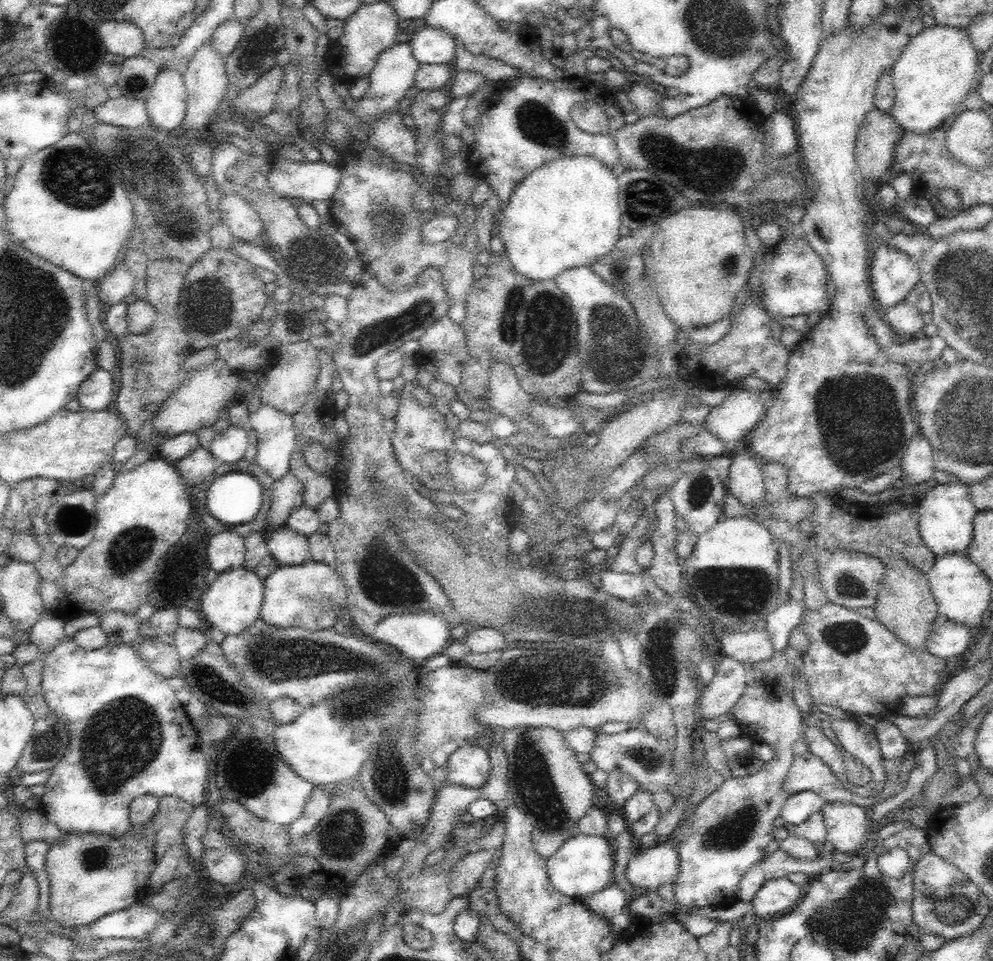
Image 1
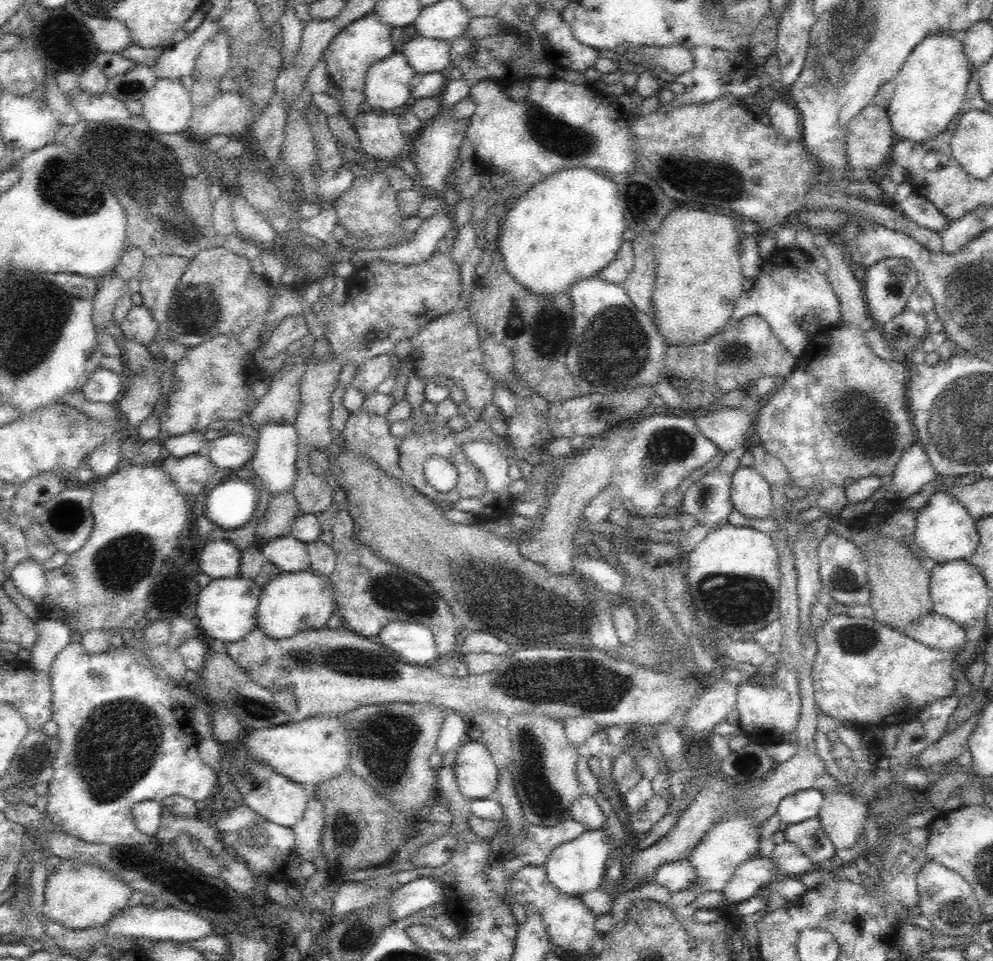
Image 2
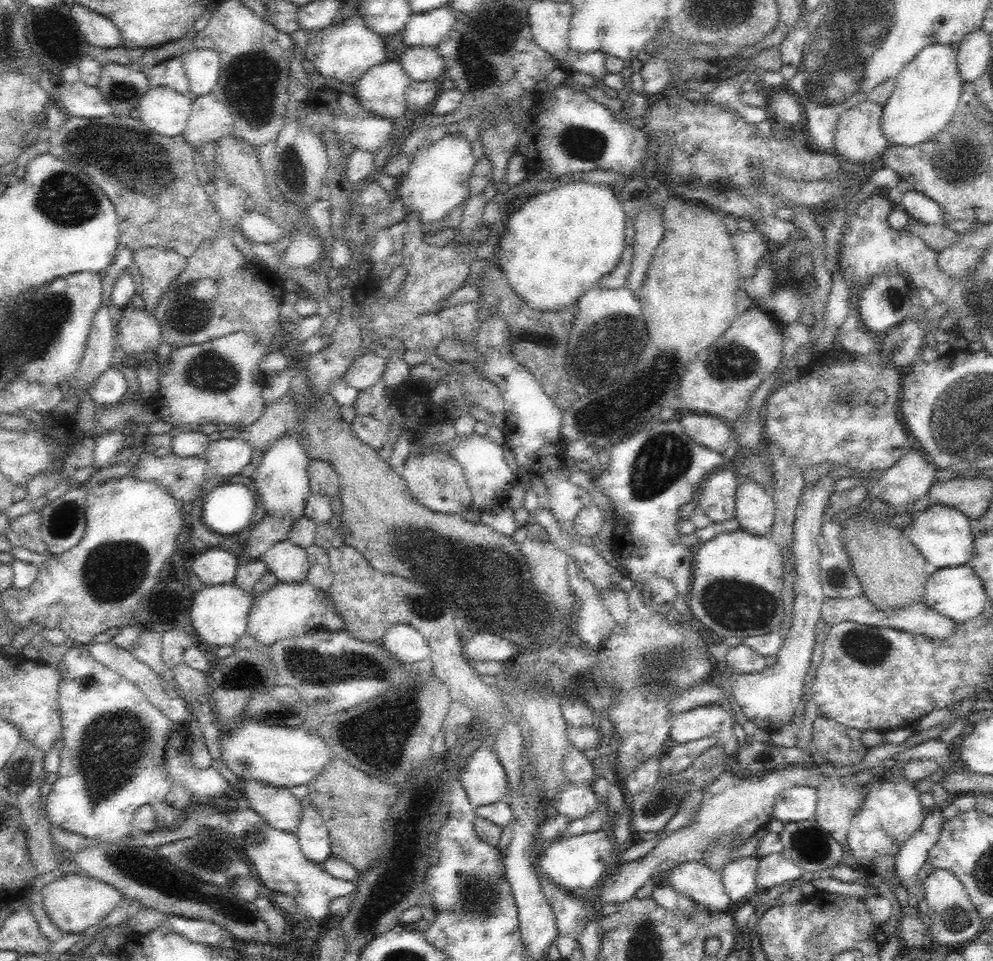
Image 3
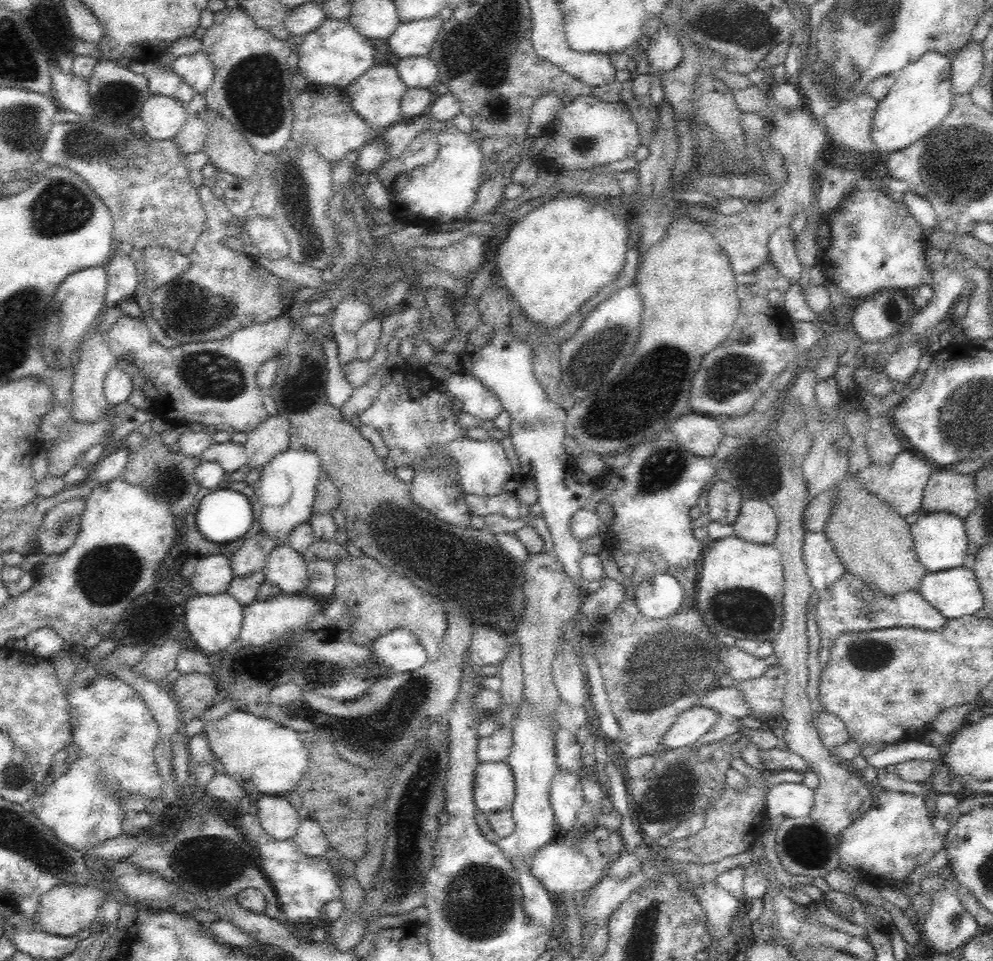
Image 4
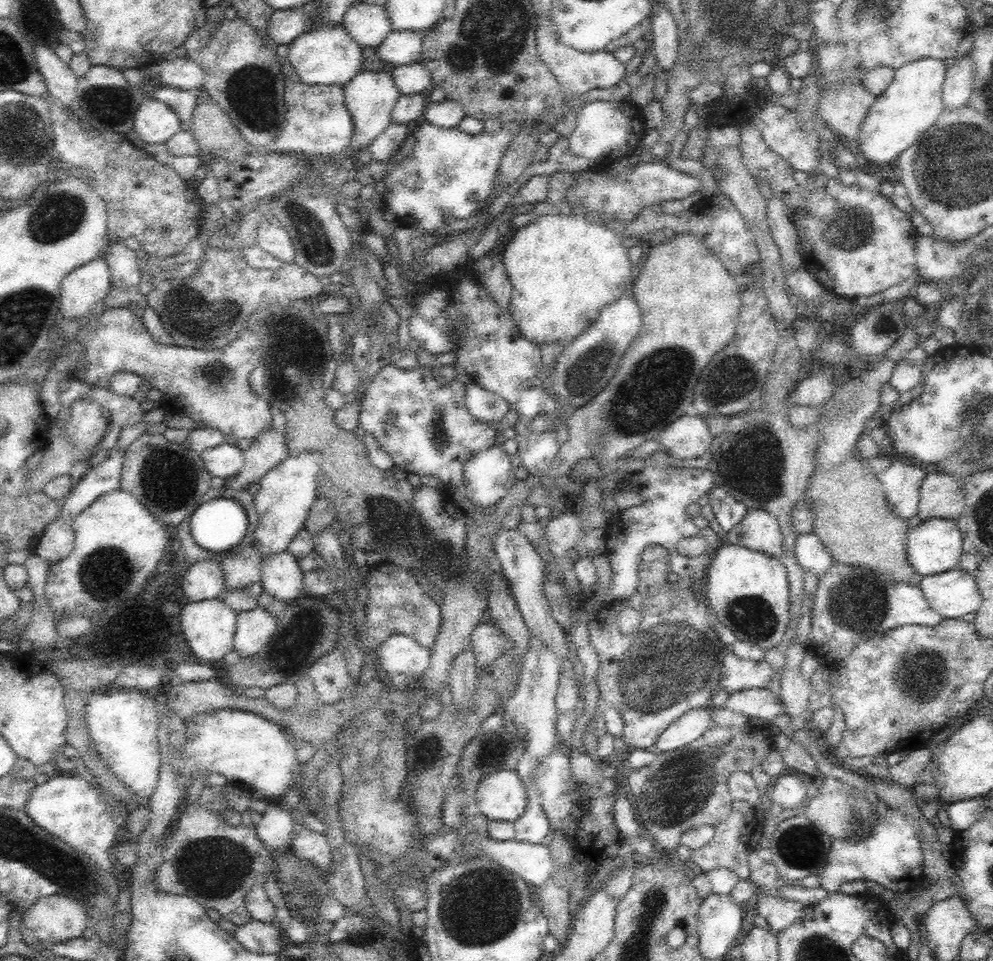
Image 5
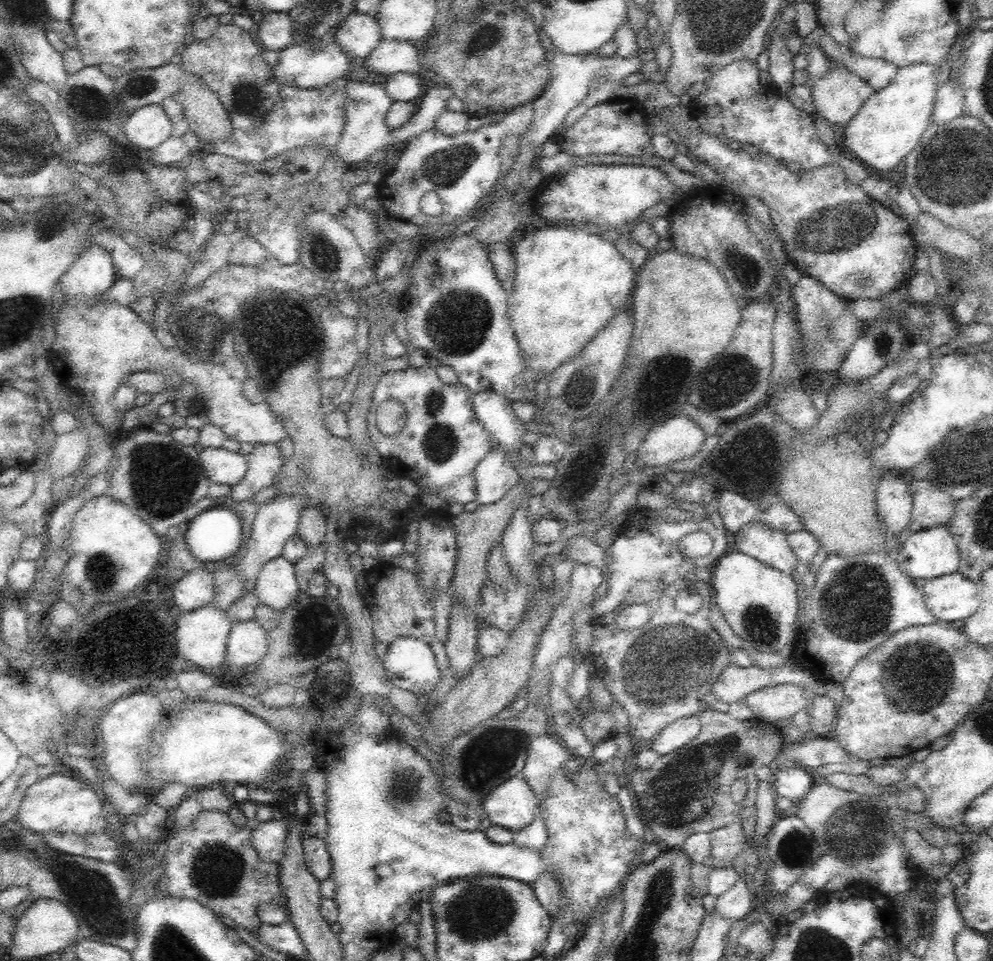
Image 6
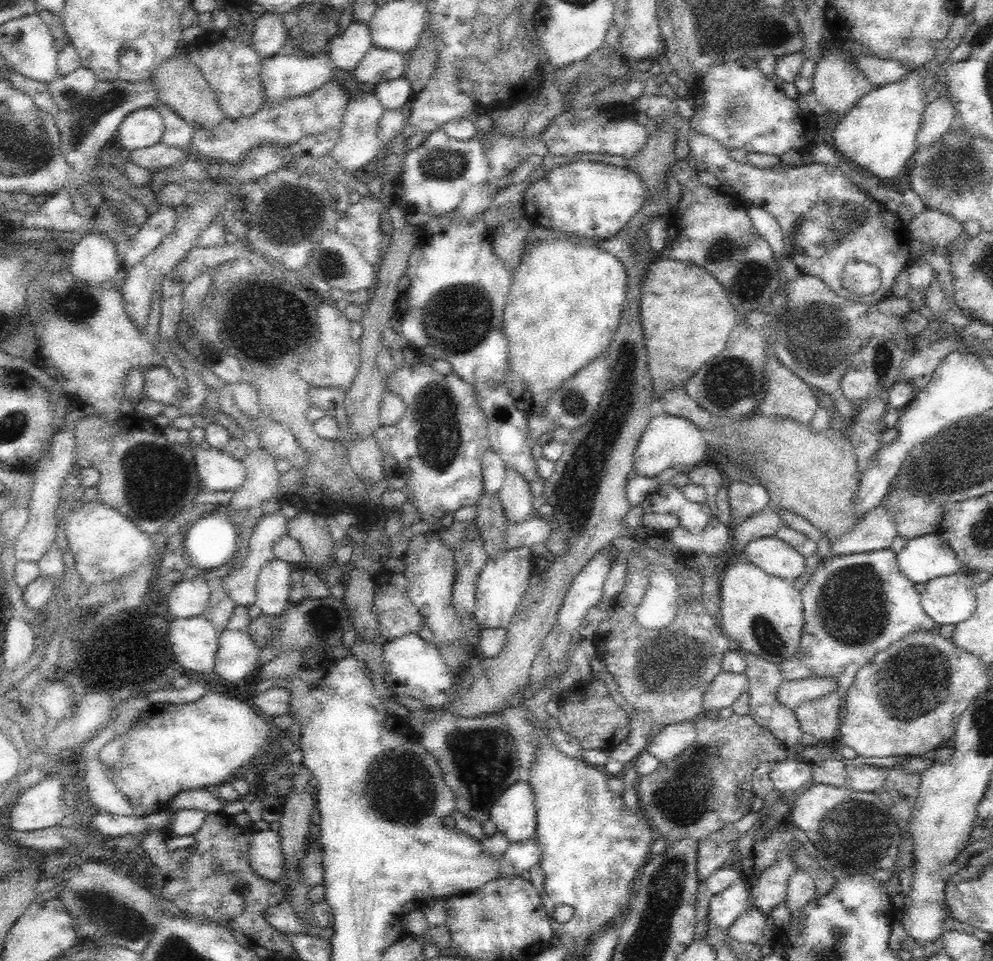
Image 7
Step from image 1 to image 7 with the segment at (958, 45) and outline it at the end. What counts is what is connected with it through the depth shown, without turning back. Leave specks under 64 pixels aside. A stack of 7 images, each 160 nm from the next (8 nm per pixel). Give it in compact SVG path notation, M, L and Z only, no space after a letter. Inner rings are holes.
M923 69L909 71L902 80L874 87L864 94L836 124L833 131L836 152L880 179L898 176L916 150L916 134L927 105L922 89L924 73Z

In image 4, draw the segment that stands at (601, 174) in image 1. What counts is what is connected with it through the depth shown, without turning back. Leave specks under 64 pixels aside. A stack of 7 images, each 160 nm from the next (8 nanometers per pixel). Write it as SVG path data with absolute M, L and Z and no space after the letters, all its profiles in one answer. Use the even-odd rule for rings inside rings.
M553 192L545 204L536 205L536 209L523 219L510 224L510 230L504 234L498 248L498 279L529 322L544 329L554 329L564 324L572 314L576 314L586 304L586 300L614 282L622 272L629 233L628 215L613 212L606 204L595 204L594 200L572 198Z

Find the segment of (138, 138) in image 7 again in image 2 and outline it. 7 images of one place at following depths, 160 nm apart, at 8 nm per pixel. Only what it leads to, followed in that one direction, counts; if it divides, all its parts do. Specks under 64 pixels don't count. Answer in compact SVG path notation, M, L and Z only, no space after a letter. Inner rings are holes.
M158 78L140 99L142 116L158 134L184 134L194 106L180 79Z

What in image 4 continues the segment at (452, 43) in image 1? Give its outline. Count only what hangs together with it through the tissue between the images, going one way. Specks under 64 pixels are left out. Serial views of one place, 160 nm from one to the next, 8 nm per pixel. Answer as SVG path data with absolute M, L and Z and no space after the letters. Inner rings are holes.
M428 55L401 58L397 71L410 88L428 88L438 83L438 65Z

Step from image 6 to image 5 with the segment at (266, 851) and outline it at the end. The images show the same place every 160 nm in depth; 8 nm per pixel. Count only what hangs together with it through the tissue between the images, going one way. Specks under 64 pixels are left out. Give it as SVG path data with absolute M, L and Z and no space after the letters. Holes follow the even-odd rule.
M270 806L268 810L262 810L262 818L254 825L254 828L264 846L274 850L277 854L290 849L294 833L294 819L280 806Z

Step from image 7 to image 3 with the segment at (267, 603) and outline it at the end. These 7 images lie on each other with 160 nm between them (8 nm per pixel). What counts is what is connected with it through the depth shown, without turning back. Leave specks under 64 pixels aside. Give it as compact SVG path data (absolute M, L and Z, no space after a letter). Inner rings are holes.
M288 540L273 544L262 555L261 560L266 563L267 570L276 575L280 583L307 581L310 561L306 549Z

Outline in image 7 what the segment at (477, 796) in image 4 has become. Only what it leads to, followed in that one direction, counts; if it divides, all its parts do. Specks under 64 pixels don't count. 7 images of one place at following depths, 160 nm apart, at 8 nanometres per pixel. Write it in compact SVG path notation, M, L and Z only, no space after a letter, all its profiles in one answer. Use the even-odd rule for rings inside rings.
M522 778L503 792L494 804L489 819L494 822L498 832L504 833L510 842L524 842L535 838L535 795L527 780Z

